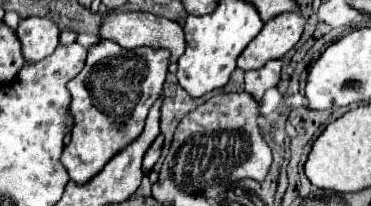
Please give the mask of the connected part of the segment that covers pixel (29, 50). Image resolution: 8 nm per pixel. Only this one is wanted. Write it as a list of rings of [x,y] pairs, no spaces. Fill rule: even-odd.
[[[23,18],[17,28],[21,48],[27,62],[39,62],[53,54],[59,44],[59,28],[49,18]]]

